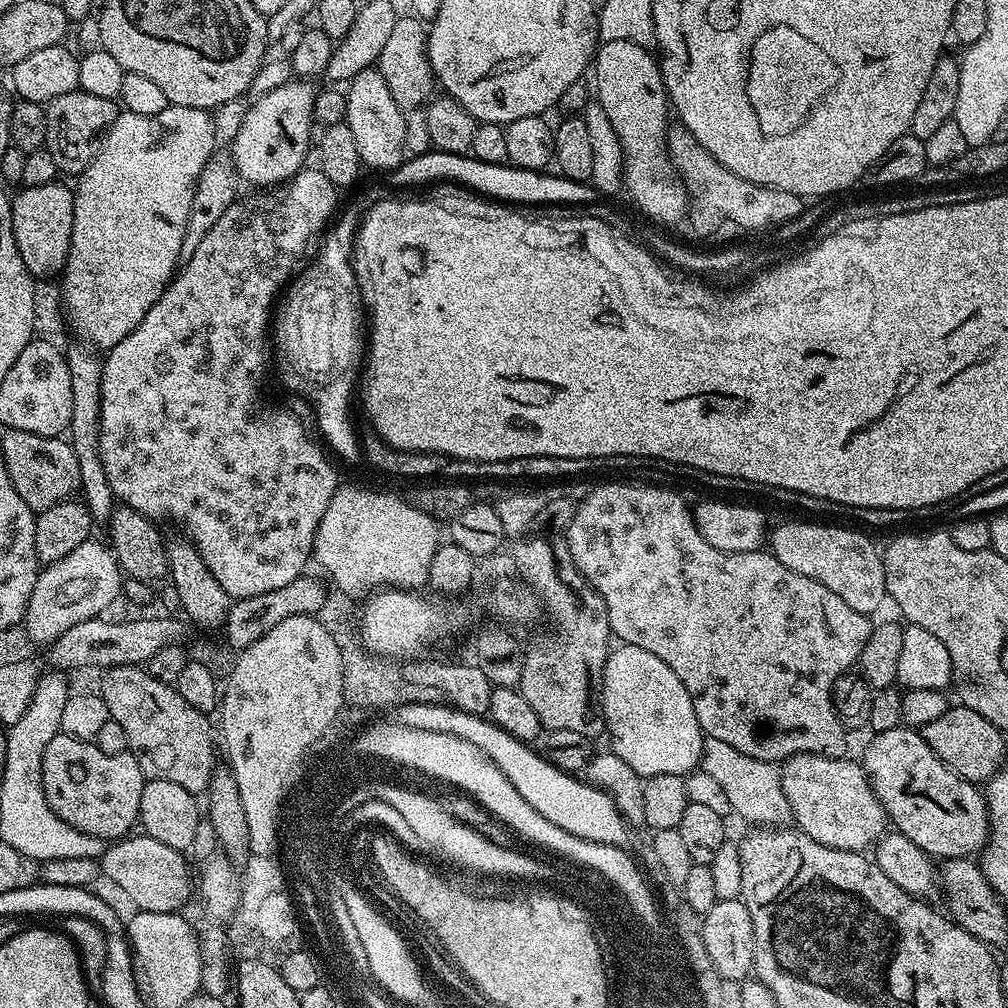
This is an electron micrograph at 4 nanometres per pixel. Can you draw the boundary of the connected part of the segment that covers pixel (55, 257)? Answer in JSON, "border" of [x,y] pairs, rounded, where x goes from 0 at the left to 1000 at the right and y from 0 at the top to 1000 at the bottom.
{"border":[[[60,182],[21,186],[17,189],[20,191],[11,195],[14,240],[18,244],[18,252],[22,252],[22,260],[34,276],[59,275],[63,269],[63,261],[67,259],[73,224],[73,190],[68,184],[66,187]]]}

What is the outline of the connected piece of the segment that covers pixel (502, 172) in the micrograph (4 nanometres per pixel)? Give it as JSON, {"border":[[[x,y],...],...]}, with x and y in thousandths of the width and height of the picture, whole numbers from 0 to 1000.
{"border":[[[433,148],[424,149],[411,156],[404,156],[396,166],[388,172],[390,181],[395,185],[415,185],[425,181],[448,181],[465,189],[471,190],[495,201],[506,204],[520,204],[516,202],[559,203],[575,202],[582,204],[590,201],[595,192],[580,180],[562,178],[555,173],[546,171],[532,171],[521,167],[510,166],[505,163],[482,162],[466,153],[446,153]]]}

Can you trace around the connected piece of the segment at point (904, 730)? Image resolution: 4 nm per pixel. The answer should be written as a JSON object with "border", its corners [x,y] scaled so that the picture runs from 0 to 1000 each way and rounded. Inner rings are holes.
{"border":[[[894,720],[887,724],[870,726],[864,732],[866,734],[857,746],[855,761],[881,809],[884,820],[903,831],[907,839],[926,851],[945,853],[951,849],[967,850],[980,833],[980,797],[976,795],[975,785],[936,758],[927,748],[927,744],[919,740],[916,729],[908,722]]]}

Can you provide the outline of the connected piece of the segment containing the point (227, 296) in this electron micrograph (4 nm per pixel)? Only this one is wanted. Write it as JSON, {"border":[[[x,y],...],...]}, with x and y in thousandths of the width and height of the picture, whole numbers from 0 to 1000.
{"border":[[[303,165],[293,171],[289,179],[247,190],[250,190],[247,194],[239,193],[233,198],[224,208],[224,212],[220,212],[220,216],[216,216],[216,220],[208,224],[208,232],[200,236],[200,241],[197,242],[196,248],[192,248],[192,253],[182,259],[181,265],[164,285],[157,300],[153,300],[153,304],[145,308],[145,315],[141,315],[141,319],[137,319],[133,328],[125,331],[125,335],[121,335],[117,343],[106,346],[102,354],[99,392],[99,453],[101,462],[105,462],[105,478],[109,478],[112,493],[120,501],[139,508],[152,518],[172,516],[173,519],[180,520],[184,528],[182,531],[196,546],[196,550],[200,550],[208,569],[216,573],[216,581],[220,581],[220,585],[224,585],[224,589],[231,596],[267,588],[268,585],[285,581],[303,570],[305,563],[302,563],[305,562],[306,556],[308,560],[312,552],[310,543],[313,527],[319,518],[319,510],[323,510],[323,502],[327,502],[327,494],[331,494],[335,483],[332,464],[334,461],[327,455],[318,438],[313,432],[306,433],[305,423],[292,410],[285,409],[282,405],[273,405],[272,402],[266,401],[265,395],[262,394],[262,372],[268,369],[268,345],[264,340],[268,329],[266,309],[273,298],[275,301],[287,279],[307,261],[308,255],[314,249],[334,209],[335,188],[331,181],[327,181],[327,177],[323,177],[323,173],[317,171],[316,166]]]}

